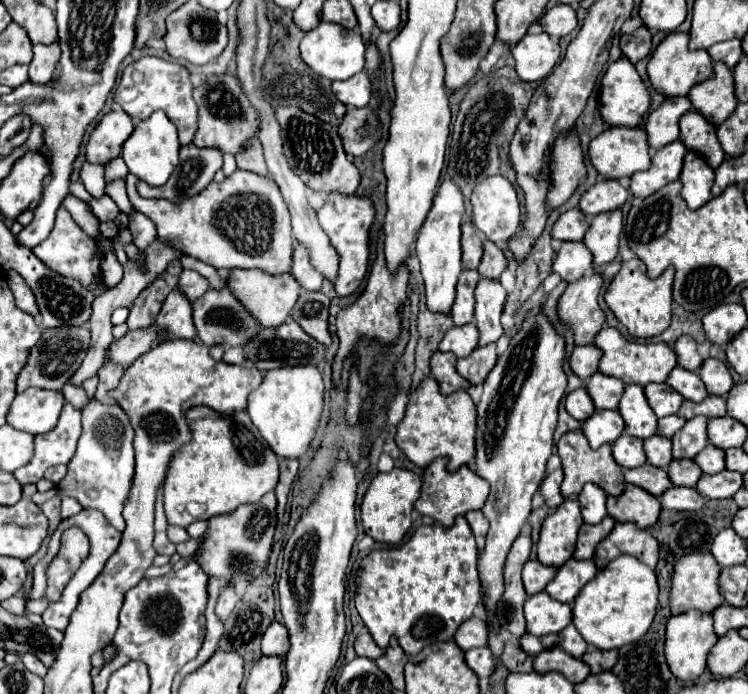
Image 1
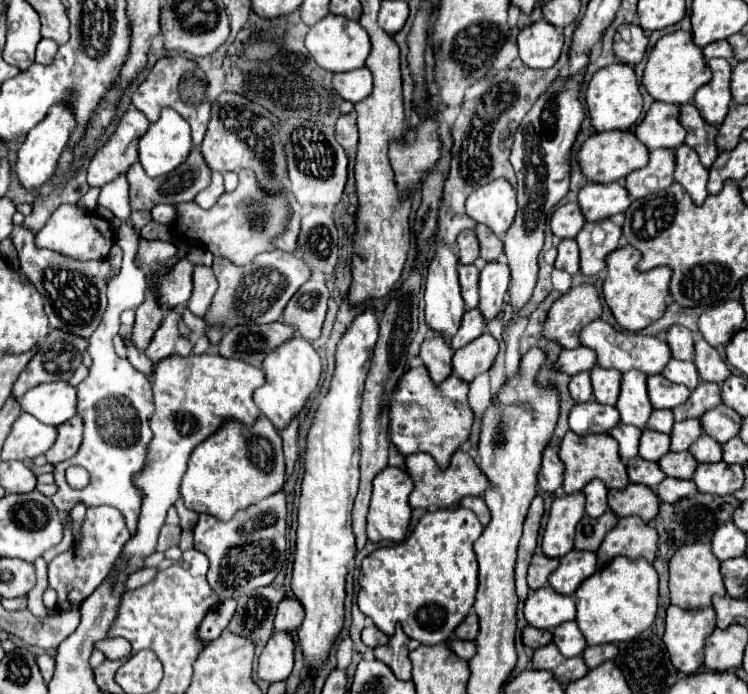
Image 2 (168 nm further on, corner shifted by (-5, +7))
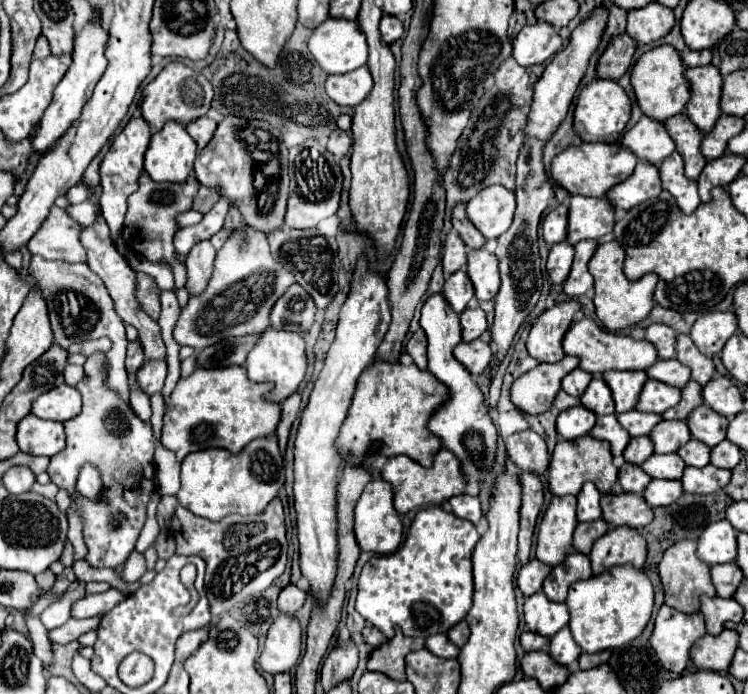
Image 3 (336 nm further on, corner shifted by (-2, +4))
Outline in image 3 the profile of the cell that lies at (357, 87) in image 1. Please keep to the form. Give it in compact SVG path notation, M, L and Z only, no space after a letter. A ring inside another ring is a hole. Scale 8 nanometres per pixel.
M366 66L356 68L350 74L328 76L326 94L340 106L360 104L372 90L372 76Z

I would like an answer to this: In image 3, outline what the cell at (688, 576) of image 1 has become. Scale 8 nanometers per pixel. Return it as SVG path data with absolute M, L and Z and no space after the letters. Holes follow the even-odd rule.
M682 540L678 544L672 544L666 552L662 562L658 564L660 580L666 594L666 604L670 608L676 608L680 612L698 612L700 610L700 596L714 596L716 588L710 578L710 566L696 556L698 544L694 540Z

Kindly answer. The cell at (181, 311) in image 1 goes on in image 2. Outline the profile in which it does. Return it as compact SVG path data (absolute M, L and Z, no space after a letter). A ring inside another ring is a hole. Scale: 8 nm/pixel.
M167 311L165 321L157 329L151 345L145 351L145 355L151 359L153 365L157 365L159 361L173 357L173 355L181 355L181 357L191 355L193 343L191 343L191 339L181 335L179 323L181 323L181 315L177 311Z

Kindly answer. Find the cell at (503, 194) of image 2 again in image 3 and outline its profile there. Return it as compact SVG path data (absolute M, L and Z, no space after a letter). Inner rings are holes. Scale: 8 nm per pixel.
M498 184L478 192L478 196L474 196L474 200L470 200L466 206L470 222L486 238L498 238L500 234L504 234L512 224L514 210L516 210L514 192Z

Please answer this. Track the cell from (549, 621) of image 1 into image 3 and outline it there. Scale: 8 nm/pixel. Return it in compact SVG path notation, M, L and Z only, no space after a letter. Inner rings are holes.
M536 592L524 602L524 620L528 630L550 638L558 630L568 626L570 614L564 602L552 602L546 598L544 592Z

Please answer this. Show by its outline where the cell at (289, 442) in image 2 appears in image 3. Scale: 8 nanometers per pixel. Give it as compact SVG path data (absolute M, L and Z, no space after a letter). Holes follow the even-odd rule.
M292 394L290 398L286 398L282 404L280 404L280 410L282 410L282 416L280 416L280 422L278 422L278 428L276 428L276 436L278 436L278 442L280 442L280 452L284 454L286 452L286 442L288 442L288 434L290 434L290 428L296 420L296 414L298 414L298 408L300 408L300 394Z

